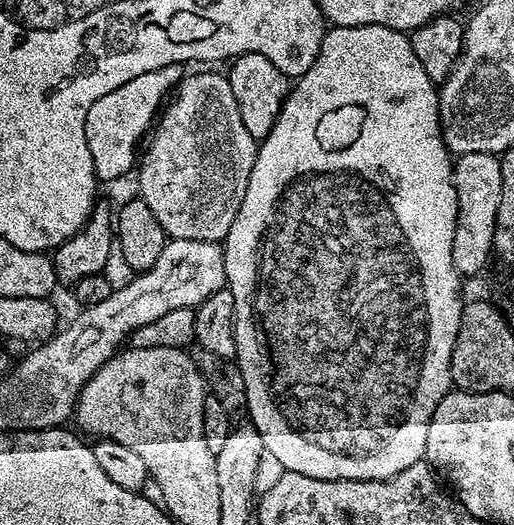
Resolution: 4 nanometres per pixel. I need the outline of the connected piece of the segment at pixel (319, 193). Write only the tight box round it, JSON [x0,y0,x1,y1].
[222,24,465,480]

